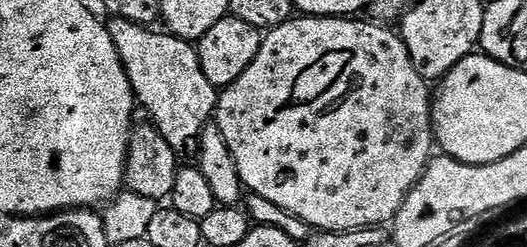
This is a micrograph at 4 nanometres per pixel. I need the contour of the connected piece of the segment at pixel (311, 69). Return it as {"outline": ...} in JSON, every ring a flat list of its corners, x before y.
{"outline":[[292,16,290,21,278,25,263,37,253,63,249,63,249,67,241,71,239,78,219,93,219,101,215,105,213,124,221,127,221,135,225,135,225,143,229,143,229,155,233,155,233,163,237,163,237,175,241,175,244,190,248,194,256,193,261,200,276,205,281,212,312,225,310,228,315,231,370,229,394,222,401,203,405,203,409,191,413,191,413,187,427,170,427,165,433,156,431,150,431,145,433,149,431,127,433,93,428,82,424,81,417,71,402,36,396,30,395,33,391,30,394,28,371,19,359,20,363,19]]}

